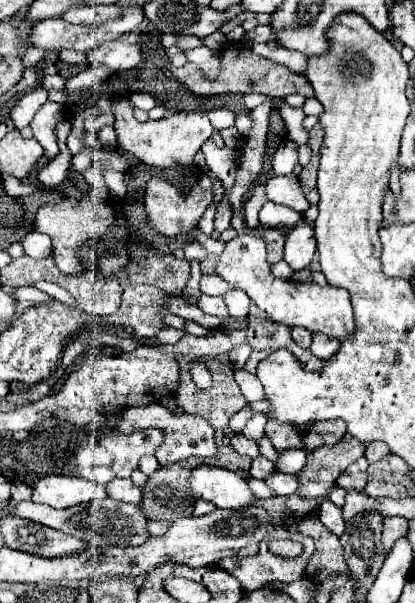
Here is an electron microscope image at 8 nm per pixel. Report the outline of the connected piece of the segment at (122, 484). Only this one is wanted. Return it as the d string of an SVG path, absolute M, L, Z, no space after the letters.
M113 478L107 484L107 496L115 498L119 502L131 502L139 504L141 502L141 488L137 488L131 478Z

